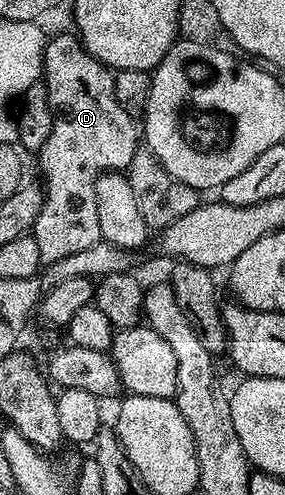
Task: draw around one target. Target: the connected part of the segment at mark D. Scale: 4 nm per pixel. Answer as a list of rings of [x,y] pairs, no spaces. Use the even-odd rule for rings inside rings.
[[[70,34],[51,37],[46,43],[46,51],[42,54],[42,78],[46,98],[55,115],[52,132],[40,151],[42,174],[46,177],[46,182],[44,181],[40,216],[36,220],[32,236],[40,248],[42,261],[46,264],[72,256],[84,248],[91,248],[102,240],[100,220],[96,220],[96,180],[107,172],[125,171],[132,164],[133,154],[140,147],[140,130],[135,119],[128,112],[124,112],[120,104],[116,104],[115,71],[87,52],[81,38]]]

